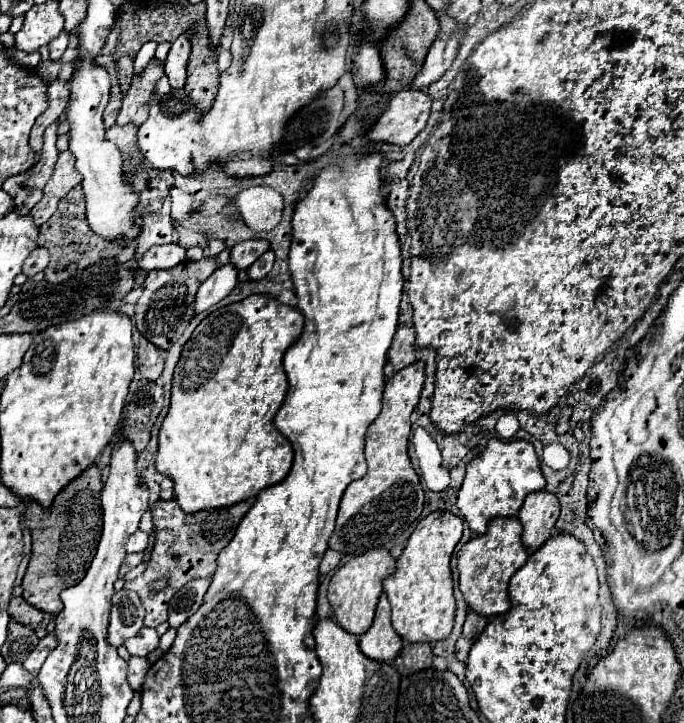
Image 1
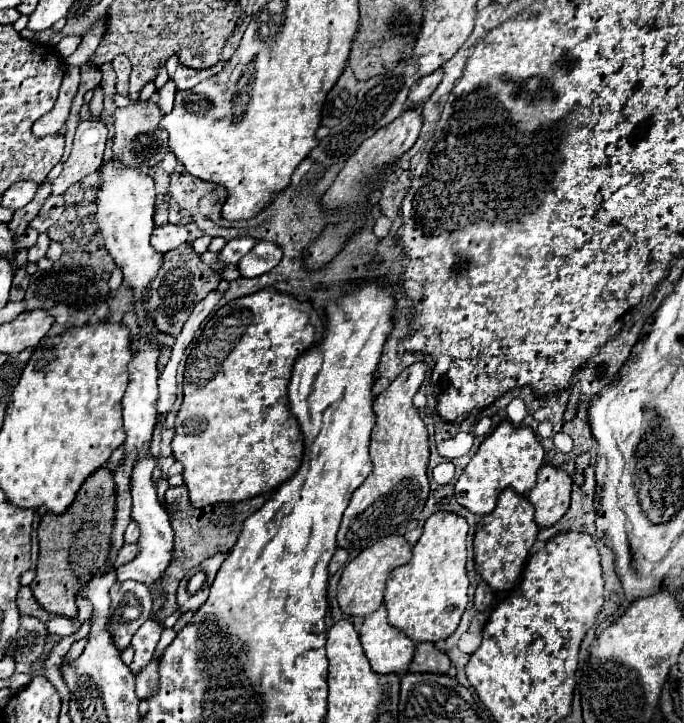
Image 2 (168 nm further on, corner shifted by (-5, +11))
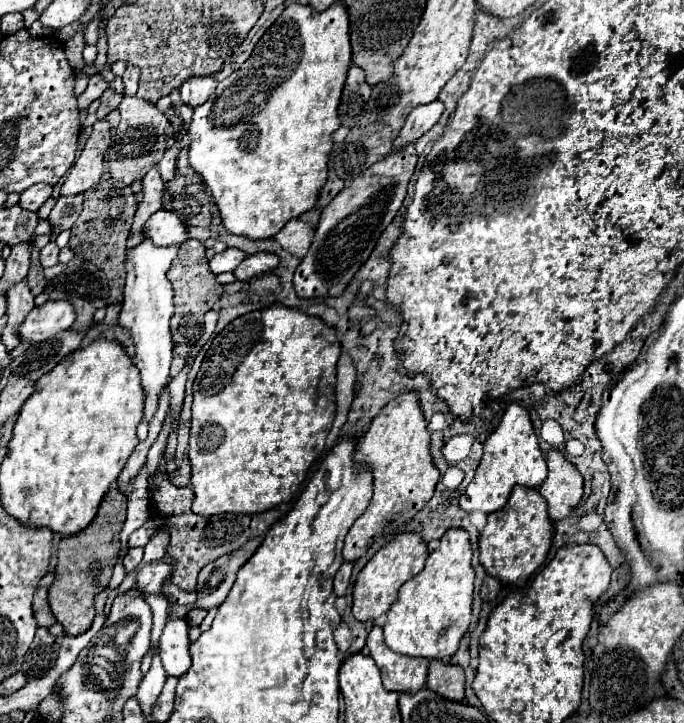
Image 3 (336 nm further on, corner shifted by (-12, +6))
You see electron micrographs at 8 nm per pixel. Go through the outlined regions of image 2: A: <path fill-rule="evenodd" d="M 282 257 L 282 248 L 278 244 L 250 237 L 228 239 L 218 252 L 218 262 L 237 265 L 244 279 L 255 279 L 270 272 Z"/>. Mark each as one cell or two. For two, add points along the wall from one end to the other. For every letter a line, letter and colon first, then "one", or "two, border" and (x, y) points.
A: two, border (258, 241), (246, 252), (236, 264)

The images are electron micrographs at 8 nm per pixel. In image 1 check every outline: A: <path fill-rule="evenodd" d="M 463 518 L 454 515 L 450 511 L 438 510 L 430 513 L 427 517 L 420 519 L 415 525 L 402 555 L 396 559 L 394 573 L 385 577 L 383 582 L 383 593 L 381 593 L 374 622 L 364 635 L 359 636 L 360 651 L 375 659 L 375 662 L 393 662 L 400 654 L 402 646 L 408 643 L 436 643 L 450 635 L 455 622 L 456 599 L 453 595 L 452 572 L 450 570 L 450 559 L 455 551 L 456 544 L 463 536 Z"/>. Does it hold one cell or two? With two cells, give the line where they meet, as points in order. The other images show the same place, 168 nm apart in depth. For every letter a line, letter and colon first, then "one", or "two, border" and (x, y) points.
A: two, border (384, 591), (390, 606), (390, 622), (395, 632), (404, 642)

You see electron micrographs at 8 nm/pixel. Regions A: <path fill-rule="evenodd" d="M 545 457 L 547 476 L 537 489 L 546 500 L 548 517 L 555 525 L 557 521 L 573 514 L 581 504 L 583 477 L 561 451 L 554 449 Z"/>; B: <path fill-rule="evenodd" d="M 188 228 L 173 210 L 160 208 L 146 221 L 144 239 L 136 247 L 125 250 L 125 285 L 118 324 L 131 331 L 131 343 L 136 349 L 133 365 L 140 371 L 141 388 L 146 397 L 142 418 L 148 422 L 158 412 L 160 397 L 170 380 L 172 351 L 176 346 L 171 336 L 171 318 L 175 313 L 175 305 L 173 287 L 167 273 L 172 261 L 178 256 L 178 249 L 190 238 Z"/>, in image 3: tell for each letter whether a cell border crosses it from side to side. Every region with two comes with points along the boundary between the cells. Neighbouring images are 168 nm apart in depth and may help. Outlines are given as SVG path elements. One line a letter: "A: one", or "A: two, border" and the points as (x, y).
A: one
B: two, border (146, 234), (157, 246), (173, 245), (179, 247)

